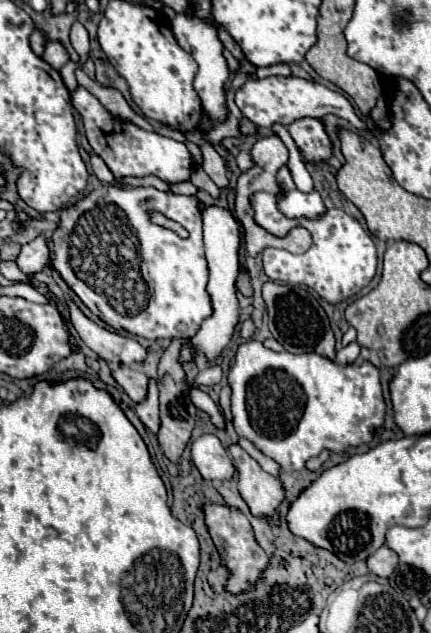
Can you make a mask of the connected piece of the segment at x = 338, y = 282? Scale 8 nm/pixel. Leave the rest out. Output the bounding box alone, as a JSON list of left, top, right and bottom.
[253,191,377,305]

